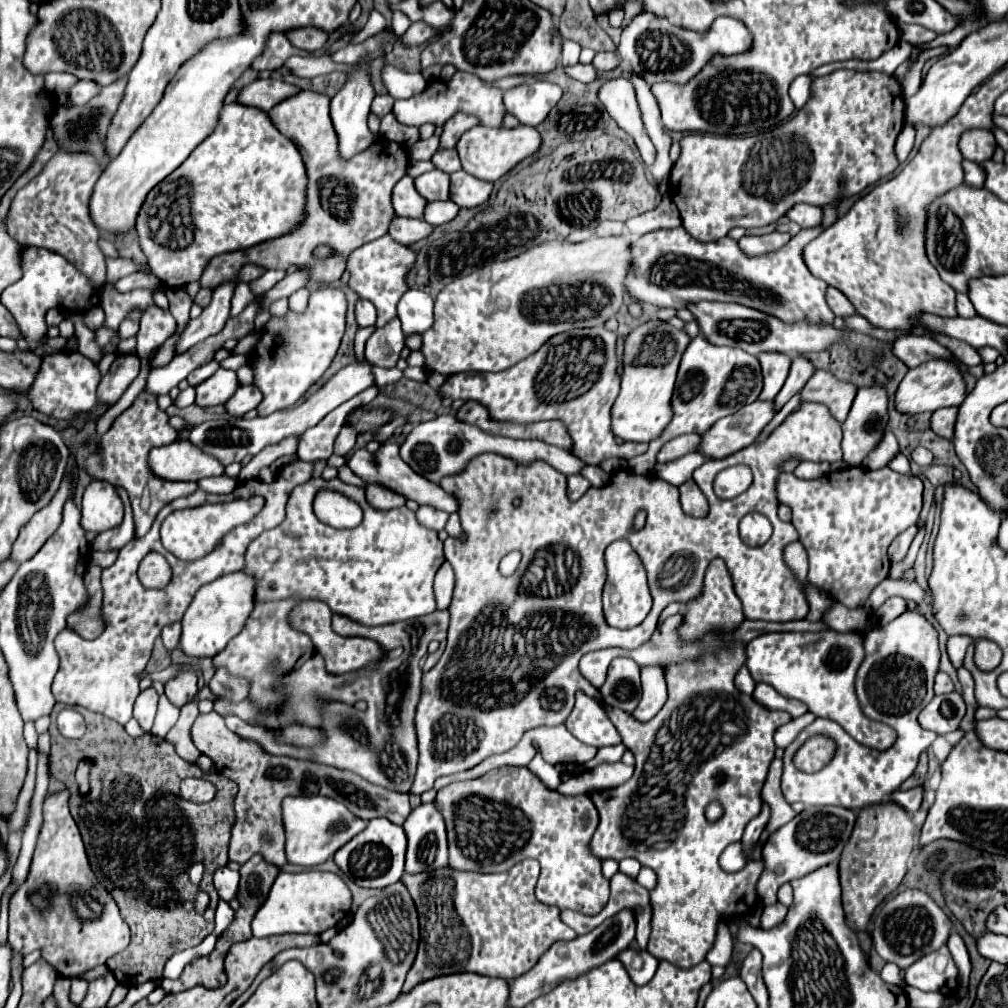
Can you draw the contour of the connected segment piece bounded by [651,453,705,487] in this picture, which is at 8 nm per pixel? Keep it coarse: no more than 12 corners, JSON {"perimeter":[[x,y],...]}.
{"perimeter":[[687,453],[657,463],[651,473],[679,487],[691,479],[705,457]]}

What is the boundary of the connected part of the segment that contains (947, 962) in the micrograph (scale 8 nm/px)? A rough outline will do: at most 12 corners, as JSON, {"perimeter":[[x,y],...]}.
{"perimeter":[[943,945],[913,963],[905,981],[953,995],[959,971]]}

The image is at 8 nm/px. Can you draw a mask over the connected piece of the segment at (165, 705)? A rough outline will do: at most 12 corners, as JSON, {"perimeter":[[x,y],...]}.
{"perimeter":[[165,695],[159,697],[151,733],[165,737],[179,719],[175,707]]}

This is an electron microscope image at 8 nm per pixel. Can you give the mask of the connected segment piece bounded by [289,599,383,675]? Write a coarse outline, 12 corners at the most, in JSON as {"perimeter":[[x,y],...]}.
{"perimeter":[[299,601],[289,625],[311,637],[329,673],[347,673],[383,651],[363,637],[331,629],[331,611]]}

